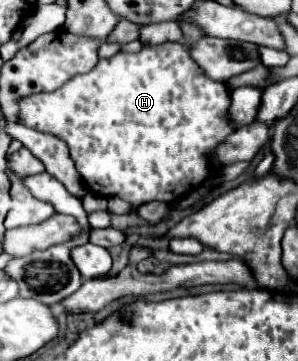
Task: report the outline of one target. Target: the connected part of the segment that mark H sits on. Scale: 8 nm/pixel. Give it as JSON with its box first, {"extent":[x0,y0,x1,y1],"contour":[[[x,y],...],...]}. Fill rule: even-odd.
{"extent":[19,42,233,208],"contour":[[[175,42],[145,46],[137,54],[117,52],[107,60],[99,60],[89,74],[71,78],[59,90],[33,94],[19,102],[21,124],[67,142],[71,158],[91,192],[119,196],[135,208],[153,200],[173,202],[215,172],[213,152],[233,132],[227,120],[229,104],[227,86],[205,78],[187,48]]]}

